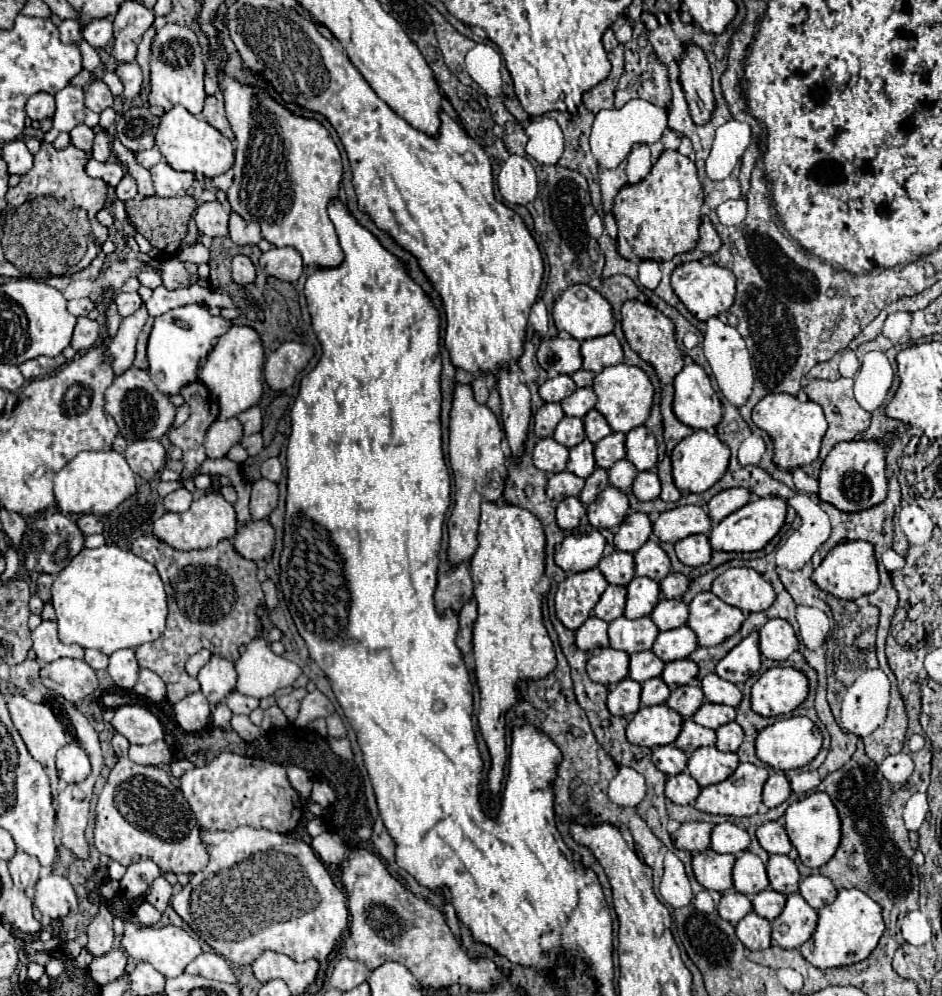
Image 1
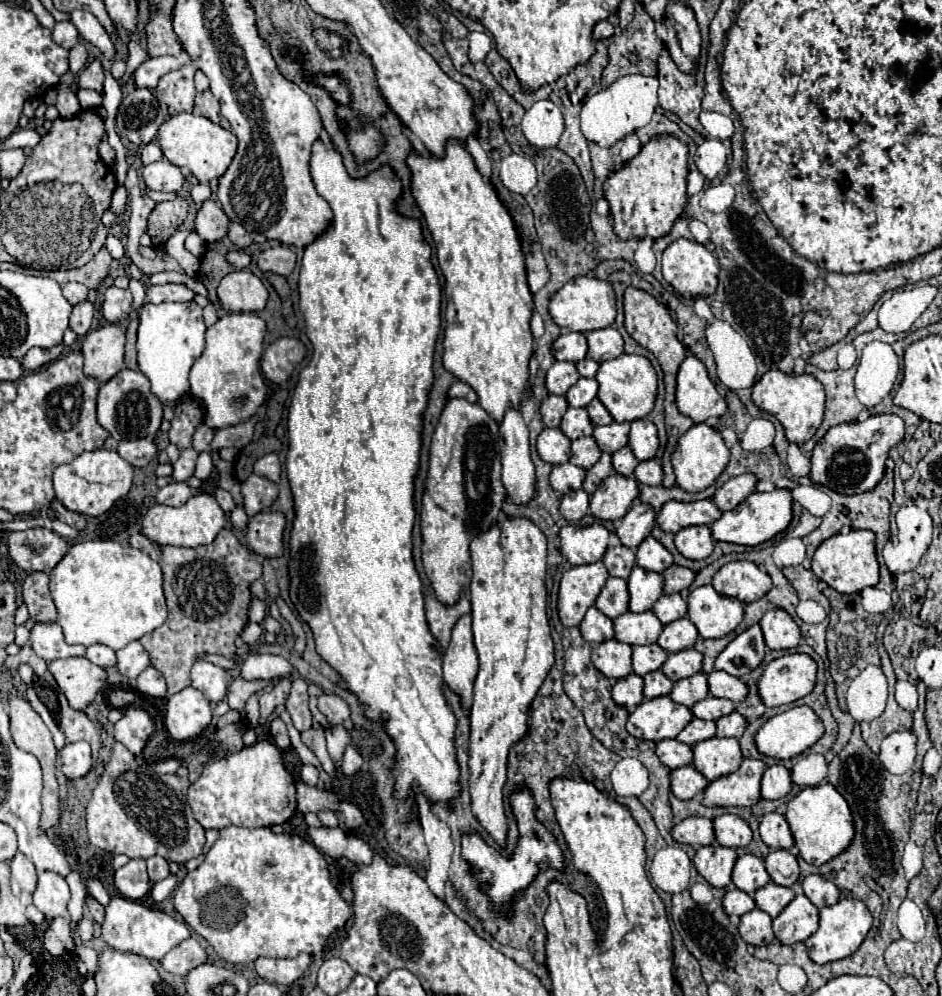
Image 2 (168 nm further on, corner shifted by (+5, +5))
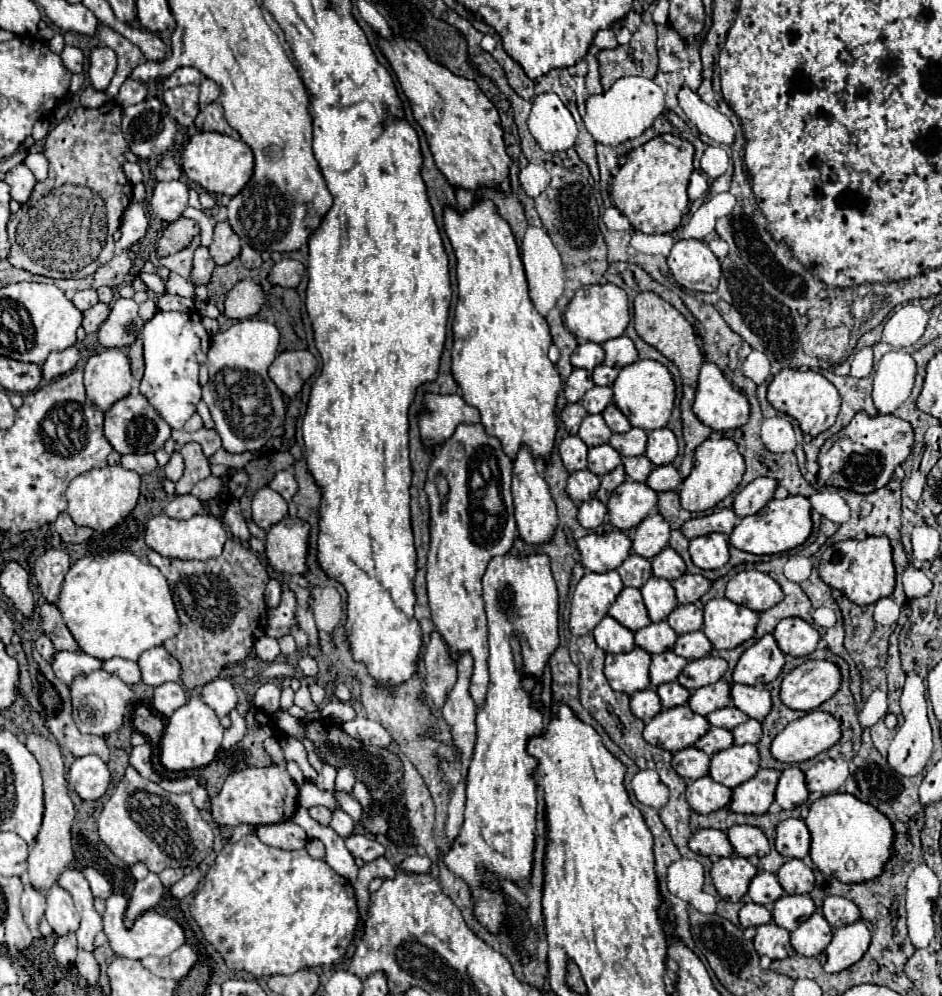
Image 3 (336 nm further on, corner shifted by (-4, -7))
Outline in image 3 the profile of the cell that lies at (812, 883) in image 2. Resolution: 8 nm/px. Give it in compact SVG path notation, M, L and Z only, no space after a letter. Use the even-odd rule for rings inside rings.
M828 896L822 904L822 914L830 926L846 926L860 920L860 910L844 896Z

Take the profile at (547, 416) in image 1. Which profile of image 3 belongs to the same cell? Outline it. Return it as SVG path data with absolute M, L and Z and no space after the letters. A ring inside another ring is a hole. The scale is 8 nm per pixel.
M566 404L566 408L562 410L560 418L564 422L564 428L568 434L576 434L578 432L578 426L582 422L582 418L586 416L586 410L582 408L582 404Z

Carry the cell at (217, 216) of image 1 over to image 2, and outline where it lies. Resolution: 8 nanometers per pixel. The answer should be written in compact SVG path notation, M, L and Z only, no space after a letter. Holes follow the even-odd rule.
M205 200L195 216L195 232L205 242L217 242L223 236L227 236L229 224L229 218L215 200Z

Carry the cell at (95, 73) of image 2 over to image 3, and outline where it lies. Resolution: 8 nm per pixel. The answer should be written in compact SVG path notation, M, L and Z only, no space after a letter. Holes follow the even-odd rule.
M94 48L90 54L90 84L96 90L106 90L116 72L116 54L110 48Z

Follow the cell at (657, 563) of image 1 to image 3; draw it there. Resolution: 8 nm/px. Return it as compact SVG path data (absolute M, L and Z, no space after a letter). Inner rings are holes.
M666 546L658 556L652 558L652 572L656 578L676 580L686 572L686 566L684 560L670 546Z

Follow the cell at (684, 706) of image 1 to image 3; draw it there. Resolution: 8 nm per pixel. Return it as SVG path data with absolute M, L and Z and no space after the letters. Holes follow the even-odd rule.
M722 680L694 690L692 696L690 696L690 700L688 700L690 710L696 712L696 714L700 714L700 716L708 716L710 712L726 708L730 704L732 704L732 700L730 700L730 688Z

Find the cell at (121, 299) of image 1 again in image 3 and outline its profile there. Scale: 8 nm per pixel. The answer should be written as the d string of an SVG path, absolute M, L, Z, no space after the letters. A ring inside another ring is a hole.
M118 298L112 302L110 316L98 330L98 340L104 348L130 346L138 338L142 326L144 322L138 316L138 304L134 300Z

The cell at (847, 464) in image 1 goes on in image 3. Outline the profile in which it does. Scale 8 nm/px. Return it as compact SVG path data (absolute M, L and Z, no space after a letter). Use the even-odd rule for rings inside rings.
M858 412L852 422L842 428L834 438L826 440L820 454L818 454L818 484L820 486L834 486L834 488L846 488L858 494L870 494L878 488L884 488L894 474L894 468L900 466L910 450L912 450L914 434L912 426L896 418L892 414L888 416L874 416L870 418L864 412Z

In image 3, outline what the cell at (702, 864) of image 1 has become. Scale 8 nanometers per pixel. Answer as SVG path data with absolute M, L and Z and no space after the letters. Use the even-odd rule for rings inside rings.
M732 854L732 856L720 858L712 864L710 876L712 876L716 892L724 900L738 902L746 894L748 884L756 876L756 872L758 872L758 868L752 866L750 860Z

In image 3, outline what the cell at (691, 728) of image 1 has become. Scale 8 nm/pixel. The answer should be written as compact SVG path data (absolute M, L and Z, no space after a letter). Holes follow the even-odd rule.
M710 728L694 746L702 752L706 752L708 756L724 750L724 748L730 748L734 744L732 740L732 732L726 730L726 728Z

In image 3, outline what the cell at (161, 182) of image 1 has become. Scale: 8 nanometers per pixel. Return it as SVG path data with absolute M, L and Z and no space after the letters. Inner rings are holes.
M182 180L158 182L150 206L154 214L164 222L174 222L182 216L182 210L188 206L188 186Z

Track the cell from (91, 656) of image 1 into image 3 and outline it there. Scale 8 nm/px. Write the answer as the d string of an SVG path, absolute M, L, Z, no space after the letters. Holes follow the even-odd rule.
M110 658L102 664L102 668L118 678L122 678L126 684L136 684L140 682L140 670L138 670L138 664L136 662L130 662L130 660L124 660L124 658Z

